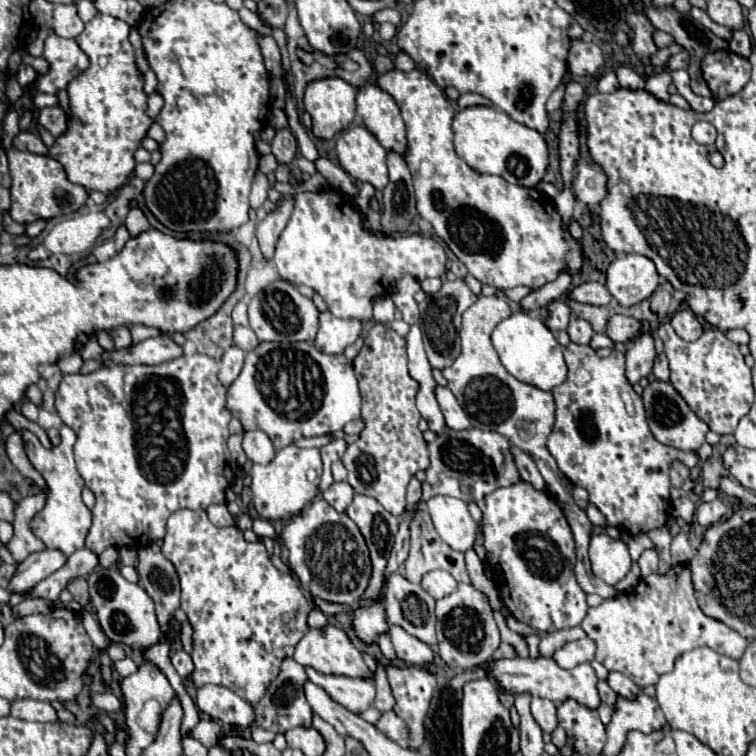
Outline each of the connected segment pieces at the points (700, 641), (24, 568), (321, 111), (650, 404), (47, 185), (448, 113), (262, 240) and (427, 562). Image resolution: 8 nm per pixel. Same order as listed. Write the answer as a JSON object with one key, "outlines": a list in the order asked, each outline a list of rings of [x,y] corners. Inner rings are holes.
{"outlines":[[[[675,565],[667,575],[653,573],[639,581],[639,585],[627,595],[605,599],[597,607],[589,607],[587,617],[581,623],[587,637],[597,643],[595,659],[607,671],[619,671],[637,687],[655,685],[661,675],[673,671],[675,659],[695,647],[711,647],[731,659],[741,659],[747,647],[747,639],[725,623],[707,617],[695,599],[691,571],[687,565]]],[[[45,549],[41,553],[31,553],[21,561],[7,583],[9,593],[31,593],[31,589],[51,573],[55,573],[65,563],[65,555],[55,549]]],[[[339,77],[319,79],[305,89],[305,111],[313,121],[313,135],[331,139],[347,129],[355,117],[357,89]]],[[[655,379],[643,389],[641,397],[643,397],[645,411],[647,411],[649,429],[659,443],[665,443],[669,447],[683,449],[683,451],[697,451],[705,443],[705,435],[707,435],[709,427],[689,409],[685,399],[675,391],[675,387],[671,383]]],[[[15,147],[7,151],[7,157],[9,157],[11,177],[13,177],[11,211],[9,211],[13,221],[27,225],[37,219],[53,219],[53,217],[63,217],[63,215],[75,213],[85,205],[85,201],[89,197],[87,189],[71,183],[67,179],[63,165],[59,161],[55,161],[53,157],[35,155],[29,151],[19,151]]],[[[391,69],[385,75],[379,75],[377,87],[389,93],[405,121],[407,127],[407,167],[411,169],[417,197],[417,211],[423,219],[433,225],[437,237],[441,237],[449,249],[457,255],[461,263],[469,269],[469,273],[479,281],[493,285],[497,289],[509,289],[517,285],[525,285],[529,289],[539,289],[549,281],[555,281],[559,273],[575,275],[583,265],[583,249],[581,243],[575,241],[567,229],[563,229],[563,219],[559,217],[555,205],[547,195],[537,193],[535,199],[529,195],[531,191],[519,185],[507,183],[497,175],[479,175],[475,173],[461,157],[457,157],[453,149],[453,107],[441,87],[437,87],[423,71],[413,69],[403,73],[399,69]]],[[[287,197],[287,199],[279,201],[279,205],[277,205],[277,209],[273,213],[269,213],[263,221],[259,221],[259,225],[257,225],[257,241],[259,241],[261,253],[263,253],[263,257],[267,261],[273,257],[277,239],[279,239],[281,231],[285,229],[291,213],[293,213],[293,197]]],[[[423,509],[415,513],[411,523],[411,551],[403,563],[403,569],[403,577],[407,577],[411,583],[421,583],[423,575],[433,569],[449,569],[453,577],[469,583],[463,553],[453,551],[445,541],[439,539],[429,513]]]]}

